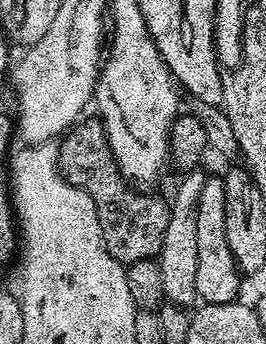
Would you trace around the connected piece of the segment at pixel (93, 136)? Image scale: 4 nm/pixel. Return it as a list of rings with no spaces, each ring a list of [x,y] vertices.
[[[91,117],[77,121],[59,139],[60,172],[94,200],[104,242],[118,261],[127,264],[143,258],[156,258],[162,248],[162,236],[166,236],[169,203],[152,194],[143,194],[140,191],[143,189],[130,184],[112,155],[104,125],[99,117]]]

